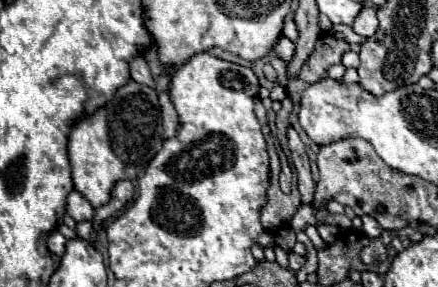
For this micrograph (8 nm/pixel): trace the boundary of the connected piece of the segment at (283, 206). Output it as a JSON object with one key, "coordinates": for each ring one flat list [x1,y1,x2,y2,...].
{"coordinates":[[261,99,255,101,255,115,257,115,257,121,259,121,261,125,267,144,271,170,270,185,269,189,267,189,267,203,261,207,259,213,261,213,261,223,263,223,263,227,273,227,273,225,277,227,277,225,281,225,285,219,289,219,289,217,297,211,297,207,299,207,299,203,301,203,301,197,298,190,296,175,289,195,283,193,279,181,277,181,280,174,280,160,274,148,274,138,267,125,266,110,265,107,261,105]]}

